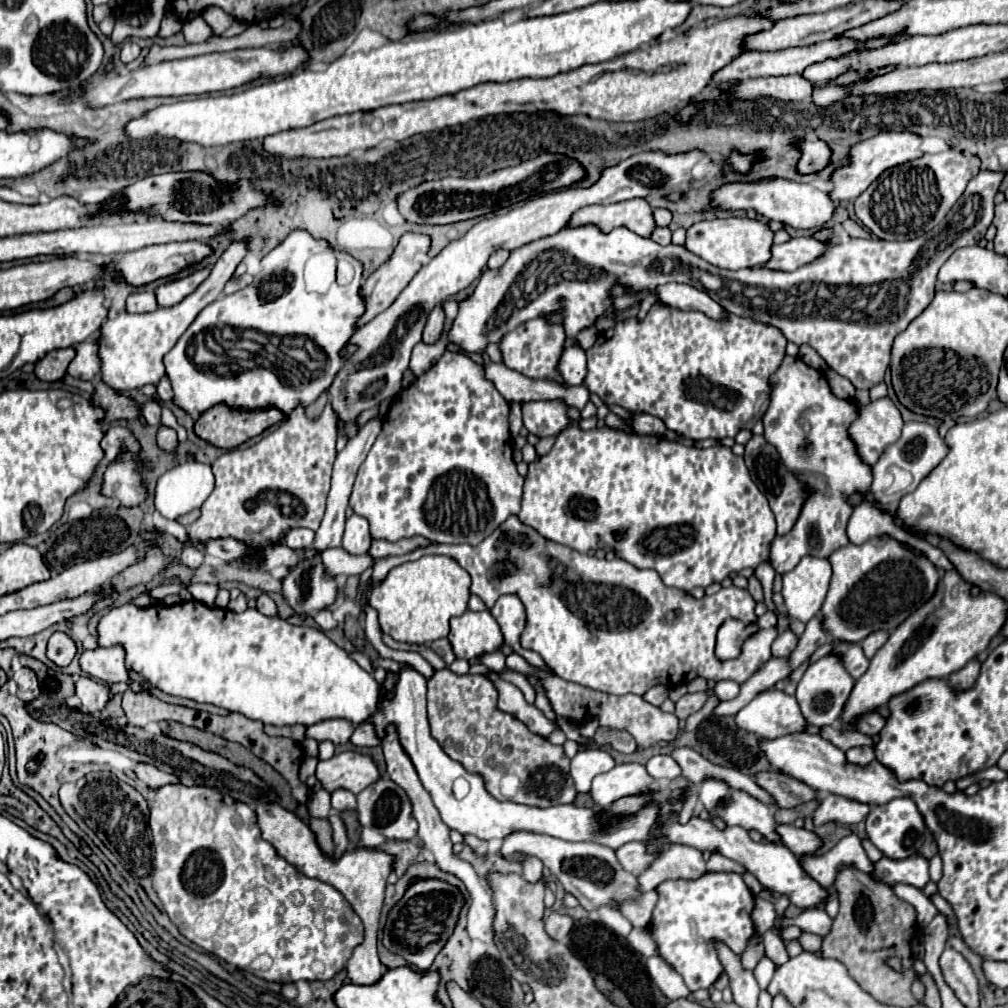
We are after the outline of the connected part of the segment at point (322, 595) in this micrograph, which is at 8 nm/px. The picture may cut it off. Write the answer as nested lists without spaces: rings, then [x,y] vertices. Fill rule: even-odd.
[[[319,556],[311,562],[301,562],[283,580],[283,598],[299,614],[315,614],[333,604],[335,596],[337,582],[323,574]]]

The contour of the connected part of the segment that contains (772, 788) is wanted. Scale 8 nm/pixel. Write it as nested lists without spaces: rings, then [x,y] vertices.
[[[779,772],[757,774],[757,784],[771,794],[771,798],[775,800],[775,806],[779,806],[779,808],[795,808],[795,806],[819,796],[807,784],[795,780],[787,774],[779,774]]]

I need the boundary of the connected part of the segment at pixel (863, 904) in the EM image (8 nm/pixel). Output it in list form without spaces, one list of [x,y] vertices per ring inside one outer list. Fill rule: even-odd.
[[[841,866],[835,880],[839,892],[839,914],[833,920],[831,932],[823,938],[823,958],[835,958],[843,962],[851,978],[869,992],[875,1000],[889,1006],[915,1006],[911,994],[911,982],[917,974],[911,970],[909,936],[917,932],[915,908],[899,900],[887,884],[873,880],[855,866]],[[887,956],[899,956],[903,960],[903,974],[885,966]]]

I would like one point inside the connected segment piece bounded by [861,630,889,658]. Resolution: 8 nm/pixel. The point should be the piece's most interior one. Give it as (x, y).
(873, 642)

